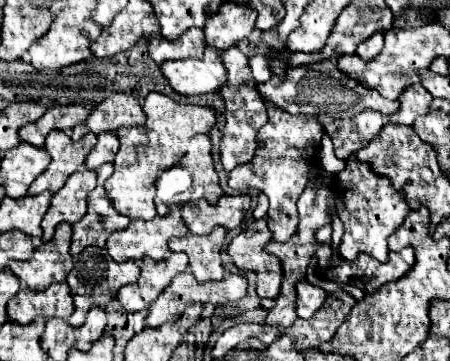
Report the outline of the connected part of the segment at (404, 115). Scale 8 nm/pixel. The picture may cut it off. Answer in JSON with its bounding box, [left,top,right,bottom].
[387,84,433,124]

